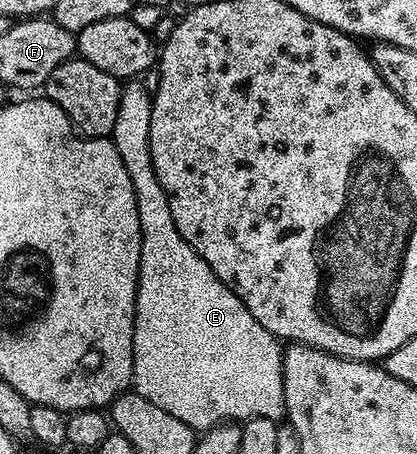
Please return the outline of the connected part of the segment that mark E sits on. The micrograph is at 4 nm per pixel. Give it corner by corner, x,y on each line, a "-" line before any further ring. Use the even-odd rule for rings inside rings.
125,84
120,90
118,119
114,119
110,134
114,147
118,147
118,155
122,155
122,163
126,163
126,175
132,180
140,220
140,276
136,278
136,330
132,340
135,392
197,431
207,431
221,423
245,423
254,417
276,421
285,416
281,342
246,311
242,299
238,299
238,295
210,271
190,243
178,235
166,191
162,191
162,183
158,183
150,155
151,110
152,93
143,84

